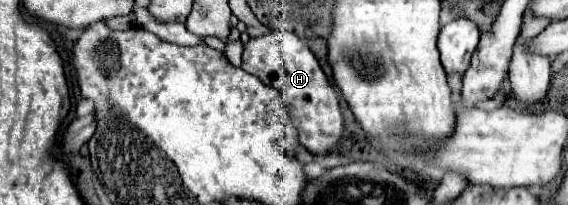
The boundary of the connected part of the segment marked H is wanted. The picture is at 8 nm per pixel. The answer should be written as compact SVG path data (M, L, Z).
M271 30L265 36L249 38L243 46L243 64L247 74L257 76L263 84L275 86L291 110L291 122L299 132L299 142L313 154L329 152L343 134L343 116L335 88L323 74L307 42L291 30Z

